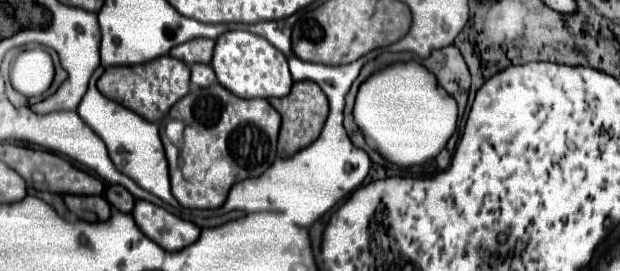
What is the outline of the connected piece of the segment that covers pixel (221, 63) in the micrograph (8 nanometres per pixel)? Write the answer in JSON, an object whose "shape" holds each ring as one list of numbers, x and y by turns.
{"shape":[[226,31,216,39,212,69,220,85,224,85,236,97,252,99,252,97,284,97,292,87,292,75,288,71,286,57,264,37,258,37,250,31]]}

